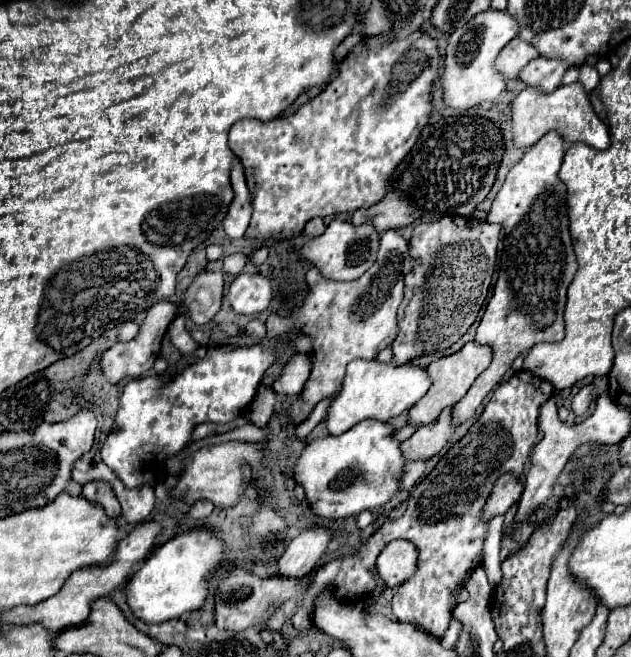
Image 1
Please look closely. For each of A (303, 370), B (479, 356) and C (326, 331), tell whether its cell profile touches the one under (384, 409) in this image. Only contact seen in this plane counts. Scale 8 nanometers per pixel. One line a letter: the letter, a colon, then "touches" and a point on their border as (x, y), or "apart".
A: apart
B: touches (427, 391)
C: touches (346, 370)

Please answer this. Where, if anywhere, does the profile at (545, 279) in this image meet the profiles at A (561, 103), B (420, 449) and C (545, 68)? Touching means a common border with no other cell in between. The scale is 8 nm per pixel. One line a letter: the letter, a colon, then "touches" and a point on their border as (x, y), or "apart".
A: touches (547, 133)
B: touches (451, 418)
C: apart

